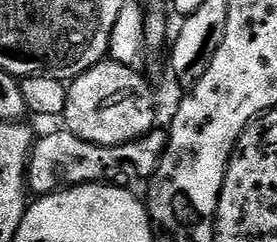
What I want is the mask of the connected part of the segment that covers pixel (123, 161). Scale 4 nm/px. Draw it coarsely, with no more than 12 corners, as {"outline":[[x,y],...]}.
{"outline":[[68,130],[29,153],[38,197],[80,184],[146,191],[166,133],[99,146]]}

